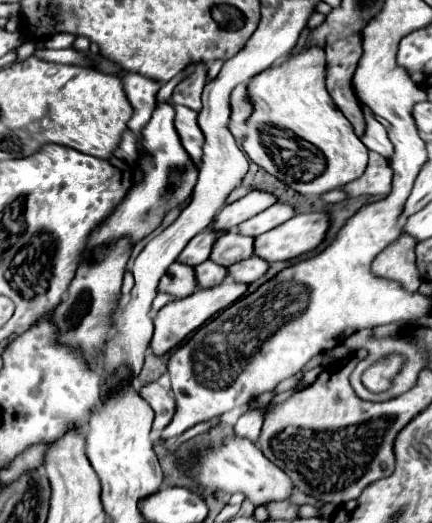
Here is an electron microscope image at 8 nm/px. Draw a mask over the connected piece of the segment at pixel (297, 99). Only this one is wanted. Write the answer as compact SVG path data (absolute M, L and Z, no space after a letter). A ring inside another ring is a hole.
M307 47L299 51L299 55L287 55L281 65L273 65L269 67L269 71L263 71L261 75L249 79L247 97L253 105L253 113L247 119L243 151L253 163L281 179L297 193L321 195L353 179L359 179L365 173L367 147L355 135L349 119L345 119L345 115L337 111L333 99L325 89L325 51L321 51L319 47Z

